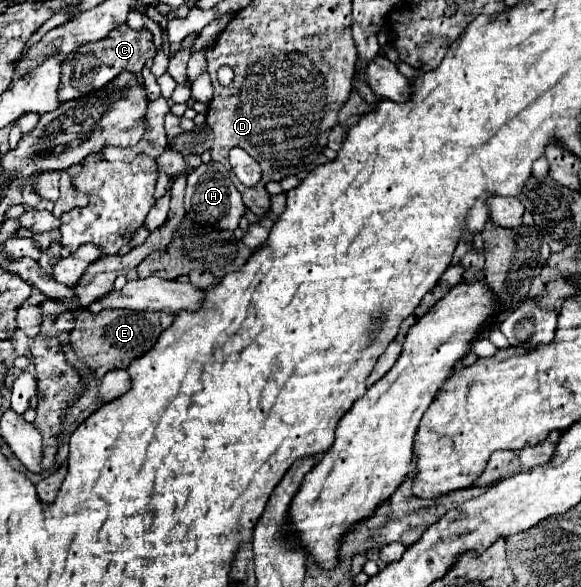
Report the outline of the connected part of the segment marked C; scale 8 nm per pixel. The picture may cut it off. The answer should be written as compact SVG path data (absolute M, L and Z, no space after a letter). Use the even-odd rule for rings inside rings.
M119 25L115 27L105 39L97 41L97 43L89 43L83 45L81 49L73 51L73 55L69 55L69 59L65 59L63 63L63 71L61 71L61 85L59 85L59 101L71 101L71 99L79 99L85 97L93 91L99 91L99 87L109 85L117 75L121 75L121 71L129 71L133 75L137 75L137 81L141 83L141 69L145 65L147 59L155 57L155 45L153 45L153 35L143 29L143 31L135 31L127 25Z

